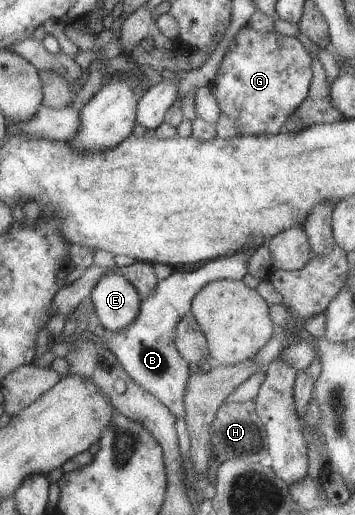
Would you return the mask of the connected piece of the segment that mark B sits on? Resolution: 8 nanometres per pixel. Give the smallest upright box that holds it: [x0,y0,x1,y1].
[108,249,254,418]

